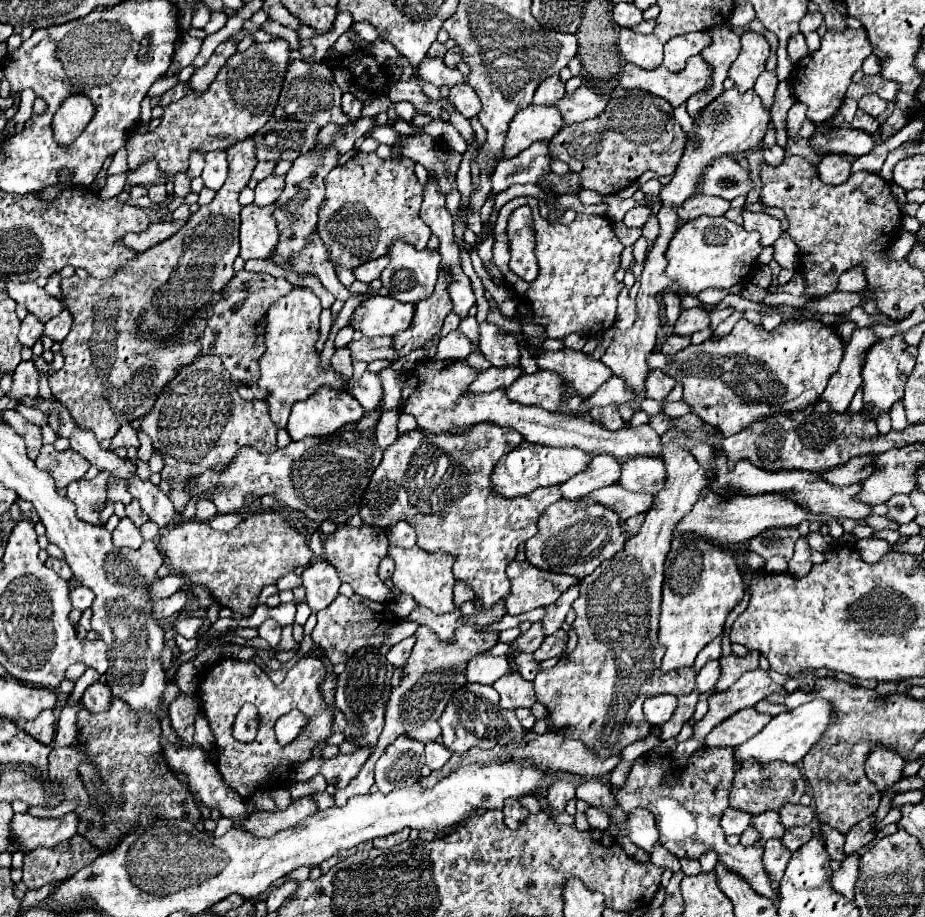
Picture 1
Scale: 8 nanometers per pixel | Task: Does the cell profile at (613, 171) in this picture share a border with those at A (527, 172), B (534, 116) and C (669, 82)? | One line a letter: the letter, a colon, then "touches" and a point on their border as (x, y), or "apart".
A: touches (548, 152)
B: touches (556, 134)
C: touches (648, 93)

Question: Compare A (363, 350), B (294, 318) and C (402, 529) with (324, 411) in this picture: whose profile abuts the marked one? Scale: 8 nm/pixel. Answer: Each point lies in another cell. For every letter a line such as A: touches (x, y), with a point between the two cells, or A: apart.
A: apart
B: touches (310, 395)
C: apart

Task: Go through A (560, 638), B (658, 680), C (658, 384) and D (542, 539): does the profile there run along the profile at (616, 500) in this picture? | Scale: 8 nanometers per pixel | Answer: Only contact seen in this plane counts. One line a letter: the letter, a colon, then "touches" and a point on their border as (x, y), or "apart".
A: apart
B: touches (651, 504)
C: apart
D: touches (599, 504)

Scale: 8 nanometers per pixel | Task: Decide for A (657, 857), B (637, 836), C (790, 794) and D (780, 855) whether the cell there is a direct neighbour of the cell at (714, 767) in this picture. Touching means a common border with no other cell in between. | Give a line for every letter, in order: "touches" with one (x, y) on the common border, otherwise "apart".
A: touches (668, 850)
B: touches (654, 817)
C: touches (730, 788)
D: touches (765, 871)

